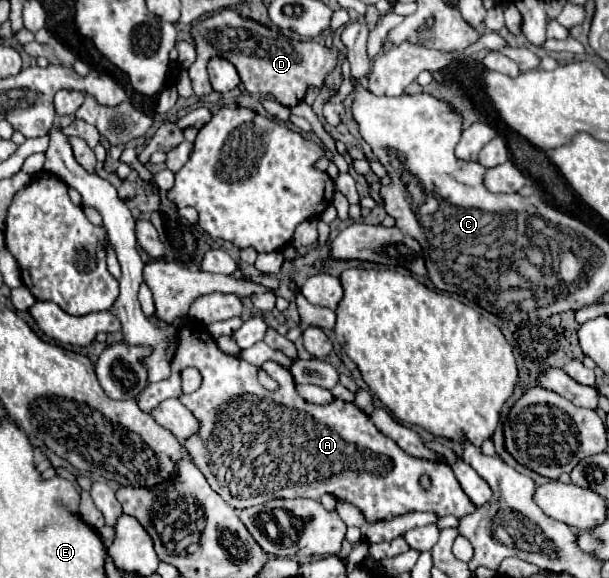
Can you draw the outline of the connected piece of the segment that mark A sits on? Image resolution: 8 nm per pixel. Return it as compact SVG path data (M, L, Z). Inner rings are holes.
M191 319L179 329L179 351L171 361L171 377L167 381L149 383L137 399L137 403L143 411L151 411L169 397L177 397L199 419L201 431L199 435L187 439L185 447L191 451L193 463L203 471L211 489L217 491L235 509L253 507L271 499L319 499L323 493L331 493L337 499L347 499L349 503L355 503L371 521L391 519L407 511L429 511L437 517L455 515L461 519L477 509L445 463L407 455L395 441L387 439L371 423L371 417L365 415L355 403L335 399L329 405L315 405L305 401L295 391L291 371L275 361L265 361L261 367L255 367L239 357L225 355L223 351L219 351L207 327L203 323L195 323L195 319ZM185 367L197 367L203 375L203 385L191 395L181 393L181 371ZM259 369L263 369L271 379L279 383L277 391L267 391L259 383ZM423 473L431 477L429 491L423 491L419 485L419 477Z

